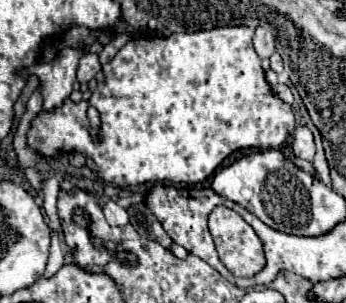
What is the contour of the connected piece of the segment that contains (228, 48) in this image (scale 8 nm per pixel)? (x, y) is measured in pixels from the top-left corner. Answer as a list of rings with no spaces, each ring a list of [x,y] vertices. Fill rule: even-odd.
[[[218,27],[212,31],[202,31],[202,33],[172,33],[170,37],[156,37],[156,39],[132,39],[128,41],[112,61],[108,61],[106,65],[102,65],[102,73],[104,73],[104,81],[96,87],[94,95],[90,101],[80,101],[80,103],[72,103],[66,101],[66,105],[62,105],[60,109],[56,109],[54,113],[38,113],[38,117],[32,121],[32,127],[28,131],[28,145],[32,149],[36,149],[40,155],[50,157],[56,151],[78,151],[90,159],[94,159],[94,163],[100,169],[100,177],[106,183],[112,185],[140,185],[140,183],[162,183],[162,181],[172,181],[172,183],[202,183],[206,181],[218,167],[220,163],[236,149],[268,149],[268,147],[280,147],[286,137],[294,131],[294,115],[290,105],[286,105],[282,99],[278,99],[270,85],[264,79],[264,71],[260,65],[260,57],[254,51],[252,45],[252,35],[254,31],[248,27]],[[94,105],[100,113],[102,119],[102,141],[94,143],[90,133],[88,133],[88,119],[86,119],[86,109]]]

